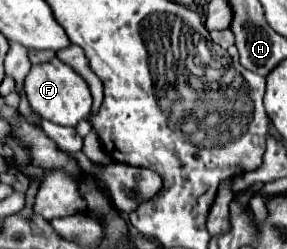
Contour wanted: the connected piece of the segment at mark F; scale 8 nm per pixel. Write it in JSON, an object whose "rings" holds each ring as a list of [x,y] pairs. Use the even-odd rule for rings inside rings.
{"rings":[[[54,58],[48,64],[32,66],[28,72],[28,78],[24,80],[24,92],[26,92],[26,98],[32,106],[32,110],[40,118],[50,120],[60,126],[76,126],[80,120],[88,118],[90,110],[92,110],[90,86],[86,84],[86,80],[82,76],[78,76],[70,66],[66,66],[58,58]]]}

